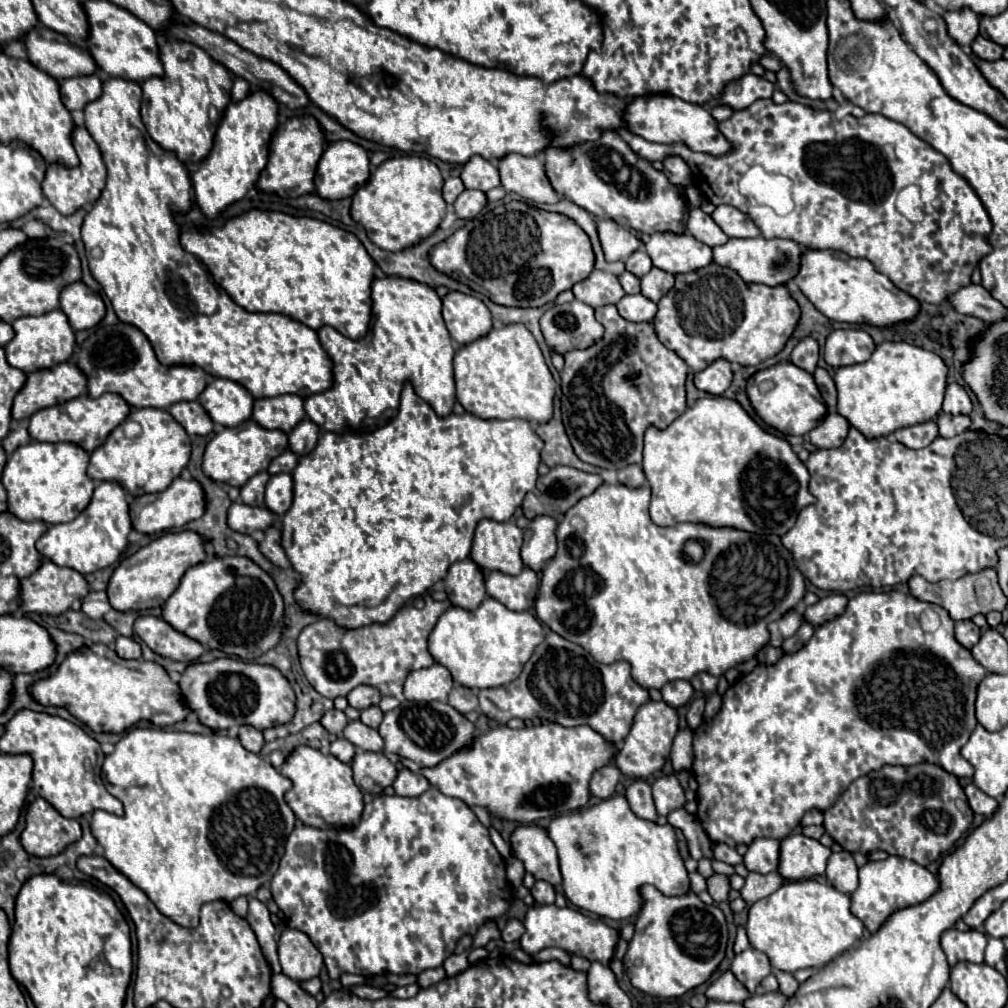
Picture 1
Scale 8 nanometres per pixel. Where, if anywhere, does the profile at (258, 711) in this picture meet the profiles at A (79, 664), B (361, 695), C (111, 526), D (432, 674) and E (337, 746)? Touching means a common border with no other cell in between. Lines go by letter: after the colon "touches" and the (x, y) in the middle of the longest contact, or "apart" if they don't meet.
A: touches (182, 697)
B: apart
C: apart
D: apart
E: apart

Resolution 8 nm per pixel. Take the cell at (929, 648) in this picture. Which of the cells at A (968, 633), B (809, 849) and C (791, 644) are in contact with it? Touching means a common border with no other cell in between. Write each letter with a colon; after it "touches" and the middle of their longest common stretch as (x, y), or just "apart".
A: touches (957, 639)
B: touches (788, 834)
C: touches (802, 646)

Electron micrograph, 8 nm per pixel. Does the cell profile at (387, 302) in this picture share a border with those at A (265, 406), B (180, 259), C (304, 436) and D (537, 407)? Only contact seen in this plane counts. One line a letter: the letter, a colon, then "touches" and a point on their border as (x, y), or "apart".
A: touches (303, 409)
B: touches (332, 368)
C: touches (314, 423)
D: touches (453, 374)

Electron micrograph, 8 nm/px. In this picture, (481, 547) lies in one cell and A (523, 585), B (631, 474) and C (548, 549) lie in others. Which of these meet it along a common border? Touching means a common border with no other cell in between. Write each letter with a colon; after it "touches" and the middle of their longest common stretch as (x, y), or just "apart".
A: touches (505, 572)
B: apart
C: touches (520, 549)

